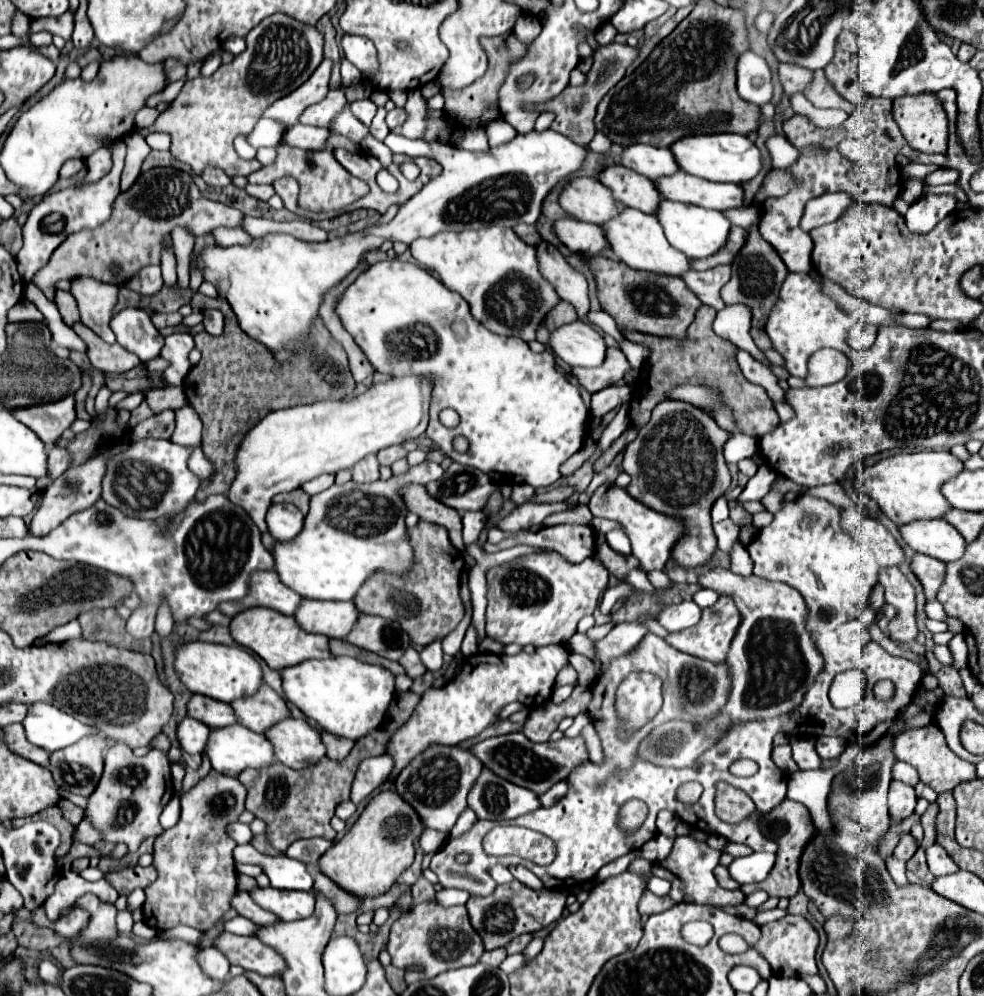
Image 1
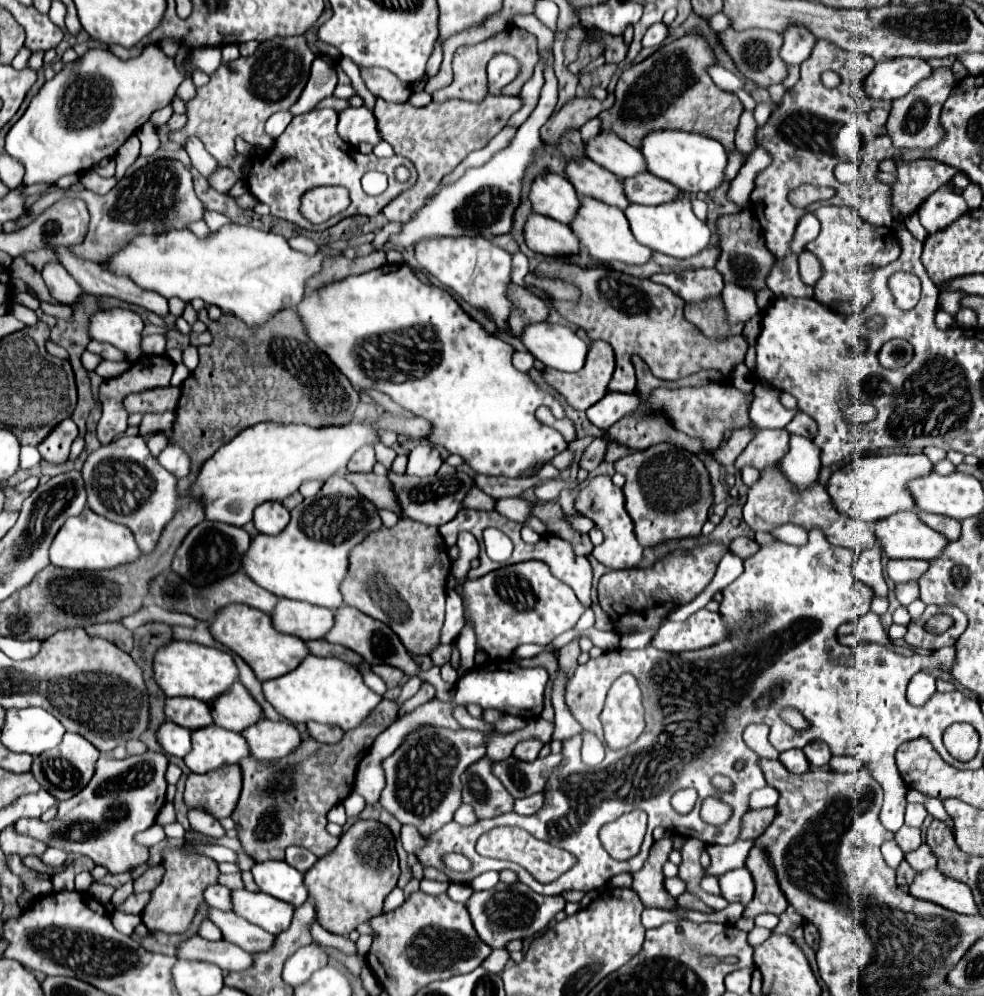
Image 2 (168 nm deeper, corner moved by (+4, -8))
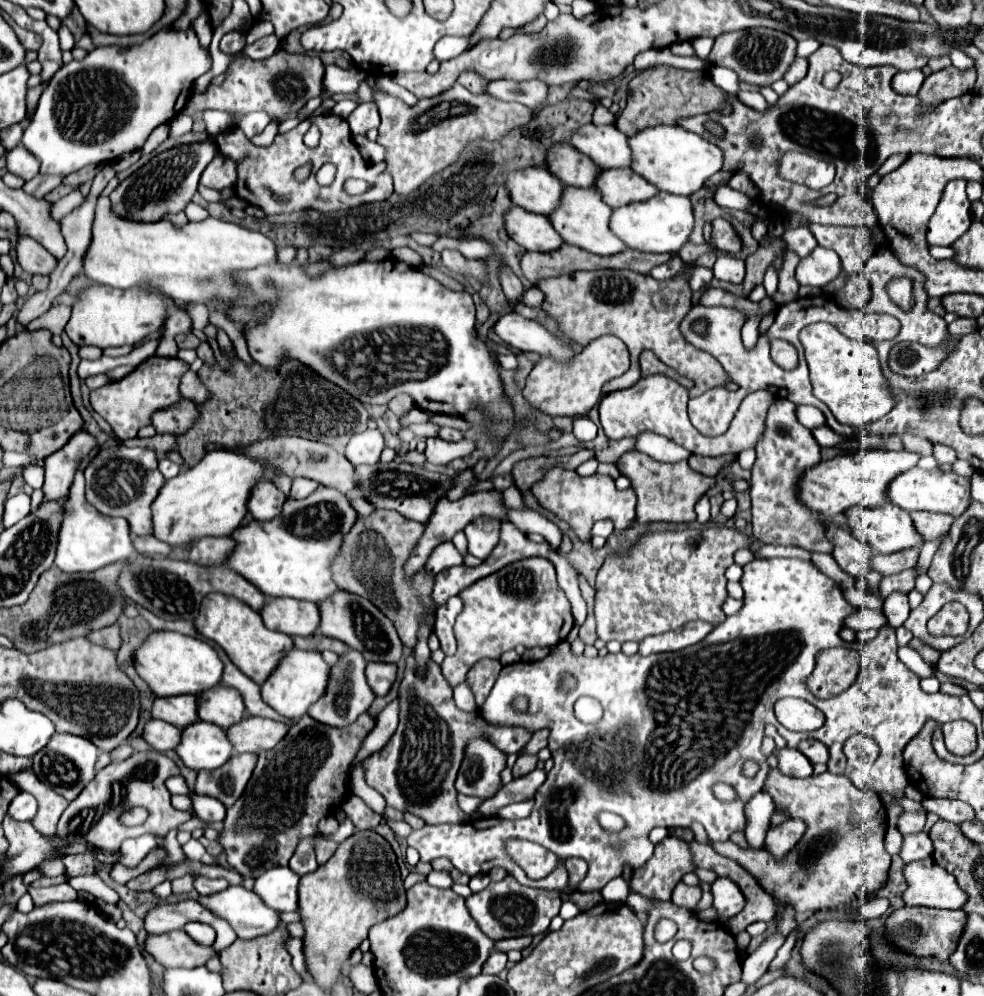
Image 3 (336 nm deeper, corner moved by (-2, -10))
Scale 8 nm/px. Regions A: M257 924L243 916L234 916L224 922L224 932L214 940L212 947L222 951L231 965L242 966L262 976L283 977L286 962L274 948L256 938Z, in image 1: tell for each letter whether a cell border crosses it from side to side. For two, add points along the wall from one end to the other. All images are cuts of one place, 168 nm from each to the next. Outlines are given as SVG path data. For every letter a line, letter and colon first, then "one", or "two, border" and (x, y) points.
A: two, border (224, 932), (239, 934), (254, 935)

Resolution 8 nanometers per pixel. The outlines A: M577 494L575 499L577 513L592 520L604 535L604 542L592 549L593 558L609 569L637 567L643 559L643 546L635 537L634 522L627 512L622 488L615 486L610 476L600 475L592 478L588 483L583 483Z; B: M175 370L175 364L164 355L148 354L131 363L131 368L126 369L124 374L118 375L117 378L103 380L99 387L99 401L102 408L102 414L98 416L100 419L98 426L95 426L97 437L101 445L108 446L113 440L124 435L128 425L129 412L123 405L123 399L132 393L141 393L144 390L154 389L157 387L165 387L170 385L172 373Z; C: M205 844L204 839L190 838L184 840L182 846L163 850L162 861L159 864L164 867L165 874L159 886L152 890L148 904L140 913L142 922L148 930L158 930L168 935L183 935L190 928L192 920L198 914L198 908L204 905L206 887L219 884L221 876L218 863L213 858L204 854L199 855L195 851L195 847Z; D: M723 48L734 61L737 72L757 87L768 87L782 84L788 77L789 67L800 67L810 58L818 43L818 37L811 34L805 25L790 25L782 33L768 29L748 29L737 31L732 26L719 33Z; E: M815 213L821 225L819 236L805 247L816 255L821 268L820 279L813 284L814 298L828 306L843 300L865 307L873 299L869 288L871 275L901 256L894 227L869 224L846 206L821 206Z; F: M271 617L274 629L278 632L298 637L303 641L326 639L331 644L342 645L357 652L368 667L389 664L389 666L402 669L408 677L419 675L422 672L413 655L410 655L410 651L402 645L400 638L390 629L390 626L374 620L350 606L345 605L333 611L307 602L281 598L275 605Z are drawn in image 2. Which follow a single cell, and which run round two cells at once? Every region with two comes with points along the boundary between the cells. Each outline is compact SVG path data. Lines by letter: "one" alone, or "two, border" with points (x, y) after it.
A: one
B: one
C: one
D: two, border (781, 33), (782, 42), (778, 54), (783, 63), (788, 67)
E: one
F: two, border (334, 611), (333, 625), (325, 634), (325, 638)

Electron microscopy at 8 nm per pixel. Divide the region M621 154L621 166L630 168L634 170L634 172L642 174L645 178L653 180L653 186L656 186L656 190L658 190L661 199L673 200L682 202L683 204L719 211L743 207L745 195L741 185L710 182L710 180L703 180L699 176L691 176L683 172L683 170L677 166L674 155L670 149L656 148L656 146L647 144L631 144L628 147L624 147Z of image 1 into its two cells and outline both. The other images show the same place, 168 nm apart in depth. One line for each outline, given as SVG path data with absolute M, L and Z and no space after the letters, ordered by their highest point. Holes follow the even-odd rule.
M631 144L624 147L620 156L621 166L630 168L650 180L665 177L681 170L672 151L647 144Z
M682 169L674 174L657 178L653 181L653 186L656 186L661 199L711 210L723 211L730 208L741 208L745 201L741 185L710 182L699 176L691 176Z

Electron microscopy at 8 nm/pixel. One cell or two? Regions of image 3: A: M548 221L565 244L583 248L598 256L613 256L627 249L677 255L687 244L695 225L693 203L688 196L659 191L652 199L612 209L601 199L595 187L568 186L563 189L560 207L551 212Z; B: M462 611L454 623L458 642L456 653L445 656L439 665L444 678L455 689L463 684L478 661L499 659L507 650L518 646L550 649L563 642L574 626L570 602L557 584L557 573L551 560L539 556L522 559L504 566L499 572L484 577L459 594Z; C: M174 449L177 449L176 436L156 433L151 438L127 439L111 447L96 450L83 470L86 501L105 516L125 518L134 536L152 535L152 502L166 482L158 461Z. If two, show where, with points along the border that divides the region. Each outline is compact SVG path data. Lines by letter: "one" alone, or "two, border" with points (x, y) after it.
A: two, border (612, 209), (608, 226), (627, 248)
B: one
C: two, border (124, 442), (127, 447), (141, 446), (150, 448), (158, 459)

